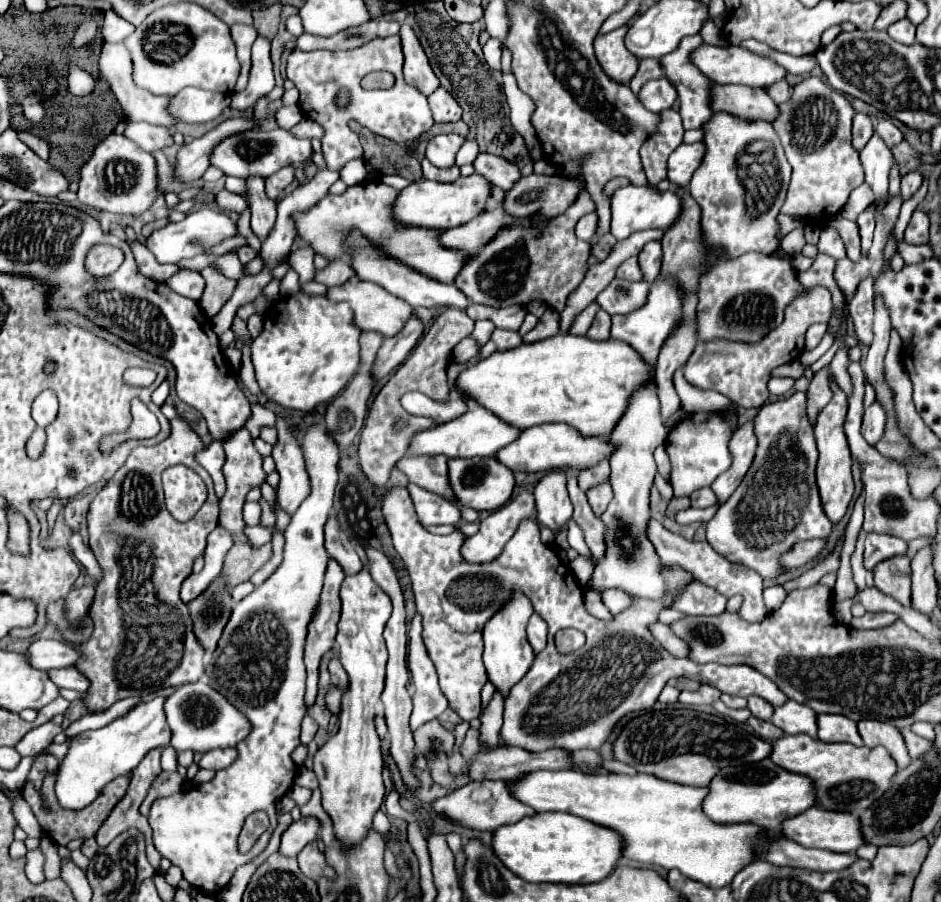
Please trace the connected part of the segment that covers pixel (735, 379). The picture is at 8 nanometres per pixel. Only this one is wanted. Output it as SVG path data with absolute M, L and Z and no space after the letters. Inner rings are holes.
M822 286L807 289L806 293L797 296L791 306L785 308L785 320L779 328L771 330L759 346L749 346L743 342L697 342L693 354L689 356L683 372L691 386L701 390L717 390L729 396L741 408L761 408L769 398L767 382L773 368L791 362L801 356L805 348L805 332L811 324L823 322L831 316L831 292Z

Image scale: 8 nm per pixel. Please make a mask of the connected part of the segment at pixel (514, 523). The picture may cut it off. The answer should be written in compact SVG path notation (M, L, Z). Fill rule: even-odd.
M521 492L517 498L507 502L497 512L491 512L483 520L479 520L479 530L471 538L467 538L461 546L461 554L465 562L487 564L493 562L509 542L511 534L515 534L519 522L523 518L535 518L535 500L533 494Z

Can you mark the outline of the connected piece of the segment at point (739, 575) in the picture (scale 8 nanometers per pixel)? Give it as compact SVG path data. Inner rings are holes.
M657 520L649 522L649 538L651 538L653 546L657 548L657 554L661 556L663 564L667 564L667 566L679 566L679 568L687 570L693 578L697 578L699 582L715 588L719 594L723 594L727 598L735 596L735 594L741 594L744 600L742 607L738 611L738 615L741 618L745 618L747 622L761 622L767 616L767 608L765 608L765 602L763 602L763 578L757 572L753 572L751 568L727 562L707 542L685 540L679 534L669 532Z

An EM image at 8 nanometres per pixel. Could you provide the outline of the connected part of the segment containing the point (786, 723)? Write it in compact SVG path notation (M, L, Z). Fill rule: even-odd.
M787 700L785 704L777 706L771 722L785 734L809 734L817 738L817 714L799 702Z

